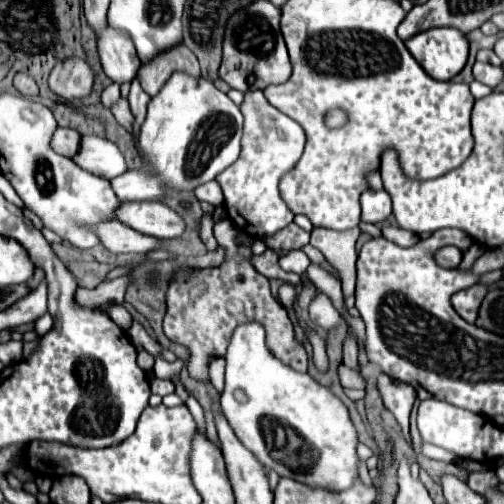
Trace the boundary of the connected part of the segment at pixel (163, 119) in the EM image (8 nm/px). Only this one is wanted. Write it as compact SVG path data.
M173 72L157 96L149 102L149 116L141 126L141 150L149 158L145 170L125 172L111 180L119 200L161 200L163 188L183 192L215 180L219 172L231 166L241 152L243 116L239 106L207 78L193 78L185 72Z

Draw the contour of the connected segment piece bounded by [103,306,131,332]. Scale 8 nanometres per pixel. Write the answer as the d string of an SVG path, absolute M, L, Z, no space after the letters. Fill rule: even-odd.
M103 306L109 314L111 314L111 320L121 328L121 330L129 330L131 328L131 314L123 308L123 306Z

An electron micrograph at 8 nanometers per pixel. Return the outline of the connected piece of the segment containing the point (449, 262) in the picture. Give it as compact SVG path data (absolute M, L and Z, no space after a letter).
M443 246L441 250L435 252L435 262L441 266L441 268L457 268L459 262L461 262L461 256L463 252L455 246Z

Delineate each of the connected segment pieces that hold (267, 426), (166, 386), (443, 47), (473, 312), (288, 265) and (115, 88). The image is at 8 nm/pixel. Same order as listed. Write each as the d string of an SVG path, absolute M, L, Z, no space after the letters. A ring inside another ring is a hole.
M243 324L233 336L225 354L225 392L221 394L223 414L233 426L233 432L247 450L269 470L275 470L281 478L293 478L313 488L325 488L329 492L343 492L351 488L359 478L359 456L357 456L357 430L349 418L345 404L325 386L315 382L309 374L295 372L293 368L269 356L265 346L265 332L261 324Z
M155 378L155 380L151 382L151 390L153 390L153 394L165 396L165 394L169 394L169 392L175 392L175 384L169 382L169 380L159 380L159 378Z
M431 28L405 40L405 46L423 70L435 80L457 76L469 54L467 38L455 28Z
M475 284L475 286L467 288L467 290L461 290L461 292L453 294L453 298L451 298L453 308L457 310L457 314L459 314L463 320L467 320L467 322L473 324L475 318L477 318L479 306L481 306L481 302L483 302L483 298L485 298L485 294L487 294L487 290L489 290L487 286Z
M291 250L285 256L279 258L279 266L287 272L295 272L295 274L303 274L307 270L307 256L303 250Z
M109 84L103 94L101 94L101 102L105 108L109 108L113 102L119 100L119 84Z

